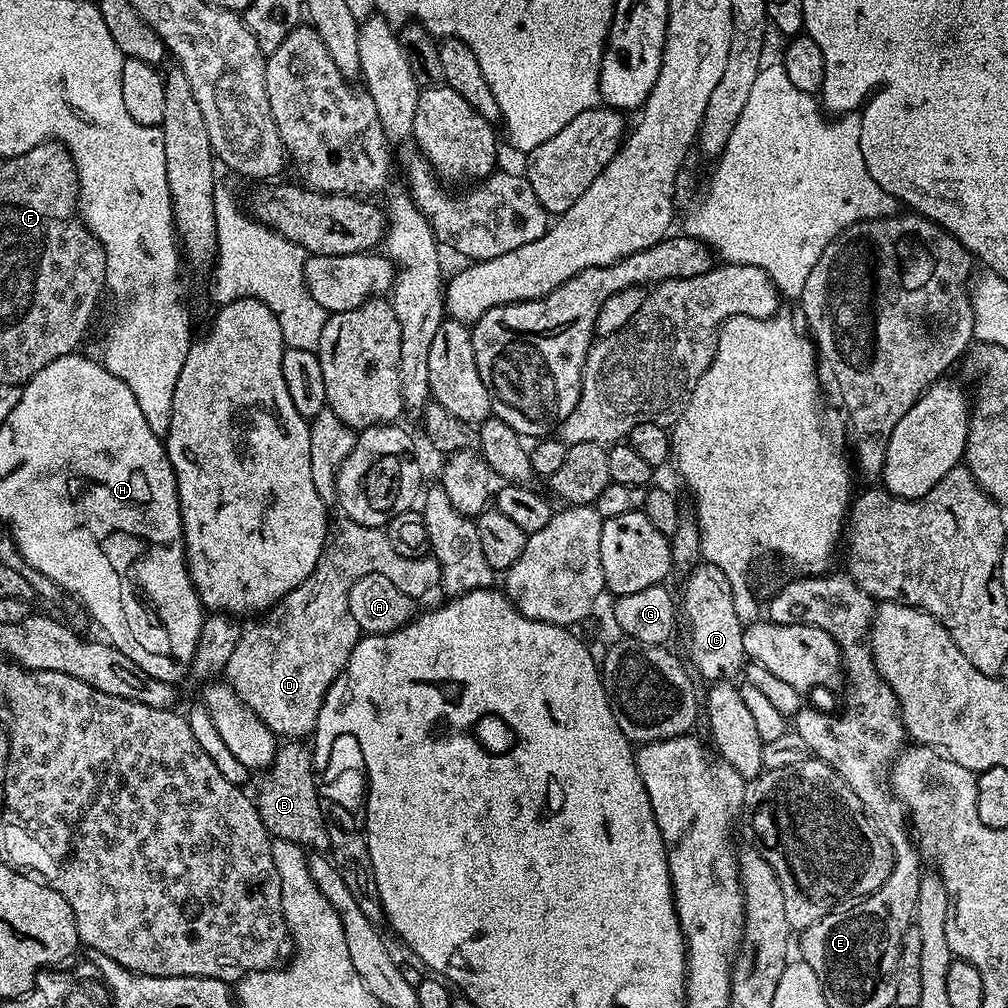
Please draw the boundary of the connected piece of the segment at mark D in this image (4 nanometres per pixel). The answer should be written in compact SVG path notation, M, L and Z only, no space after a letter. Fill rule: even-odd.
M347 518L339 519L331 521L328 536L324 539L324 549L310 578L306 578L306 582L290 590L290 594L267 609L260 618L264 620L258 621L253 628L245 627L241 631L238 646L222 669L223 679L232 687L234 694L238 694L240 701L254 710L258 718L262 718L262 722L277 738L308 738L315 733L318 710L322 710L322 702L330 686L346 666L362 635L348 605L350 586L354 586L358 578L366 578L366 574L382 574L390 578L390 582L394 582L402 594L413 598L421 598L440 584L440 563L435 556L429 554L418 558L402 558L402 554L397 554L390 547L387 531L362 526Z

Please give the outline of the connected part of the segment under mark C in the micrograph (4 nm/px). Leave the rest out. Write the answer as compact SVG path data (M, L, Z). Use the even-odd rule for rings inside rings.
M700 562L685 580L680 604L683 615L685 612L691 625L690 656L695 668L708 682L735 679L743 671L746 662L742 646L745 627L734 610L733 590L728 576L724 575L718 566Z

